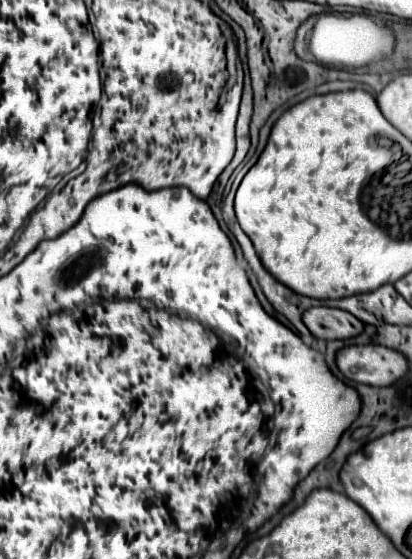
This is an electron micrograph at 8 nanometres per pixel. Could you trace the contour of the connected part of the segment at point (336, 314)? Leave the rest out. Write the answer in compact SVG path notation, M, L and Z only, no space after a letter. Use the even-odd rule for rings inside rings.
M312 307L304 313L304 325L318 339L350 339L364 331L364 323L342 309Z

